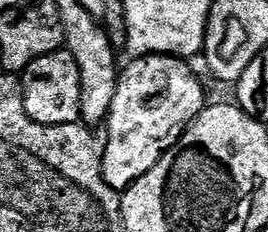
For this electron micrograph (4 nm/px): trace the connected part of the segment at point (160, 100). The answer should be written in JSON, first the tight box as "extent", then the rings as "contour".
{"extent":[101,56,207,190],"contour":[[[139,56],[128,61],[130,64],[124,65],[123,71],[117,78],[117,89],[115,90],[115,98],[111,102],[111,110],[109,111],[109,119],[103,125],[105,131],[105,144],[103,140],[103,151],[101,152],[101,173],[107,182],[107,186],[118,190],[124,190],[129,185],[134,184],[139,178],[143,178],[143,174],[147,174],[147,170],[151,170],[151,166],[155,166],[155,162],[159,162],[159,158],[164,152],[171,147],[172,144],[185,132],[189,127],[189,123],[194,120],[203,109],[207,107],[207,99],[205,100],[205,88],[201,85],[199,77],[193,73],[193,68],[188,59],[180,56]]]}

